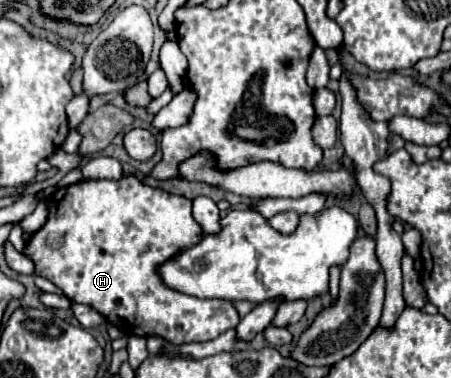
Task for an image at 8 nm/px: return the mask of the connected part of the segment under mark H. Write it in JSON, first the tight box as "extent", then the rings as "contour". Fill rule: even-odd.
{"extent":[24,174,240,344],"contour":[[[124,174],[120,180],[80,180],[72,186],[66,186],[66,188],[58,188],[54,194],[50,194],[46,198],[46,206],[48,206],[48,220],[46,224],[36,230],[28,240],[26,240],[26,246],[24,246],[24,256],[28,256],[34,264],[36,264],[36,274],[50,280],[52,284],[56,284],[64,296],[68,296],[72,302],[80,302],[80,304],[88,304],[92,306],[94,310],[98,310],[112,326],[116,326],[120,332],[126,332],[126,334],[134,334],[134,336],[160,336],[172,344],[188,344],[188,342],[206,342],[206,340],[214,340],[216,336],[220,336],[222,332],[226,332],[228,328],[236,328],[236,324],[240,322],[238,318],[238,312],[234,310],[232,302],[228,300],[200,300],[200,298],[194,298],[194,296],[186,296],[186,294],[180,294],[176,290],[170,290],[162,284],[160,276],[156,274],[156,268],[166,262],[168,258],[172,258],[174,254],[194,246],[200,238],[202,238],[202,228],[200,224],[192,218],[192,202],[188,198],[182,198],[182,196],[174,196],[162,188],[152,188],[144,182],[140,182],[136,176],[132,174]]]}

